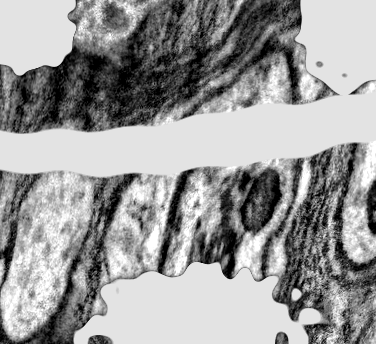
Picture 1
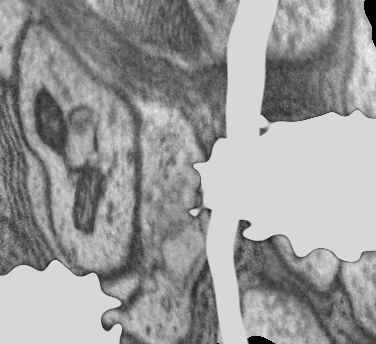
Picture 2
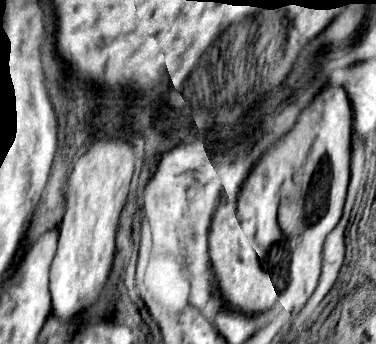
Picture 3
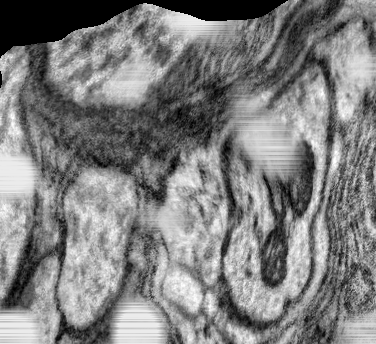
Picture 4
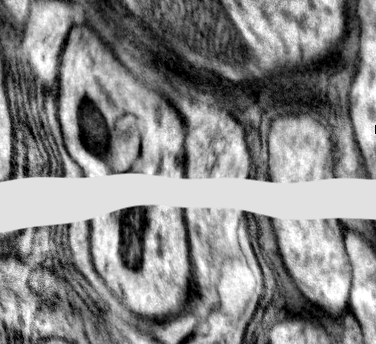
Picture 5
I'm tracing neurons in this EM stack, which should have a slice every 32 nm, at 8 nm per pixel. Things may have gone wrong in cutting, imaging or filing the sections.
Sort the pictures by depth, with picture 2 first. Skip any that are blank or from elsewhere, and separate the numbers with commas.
2, 5, 3, 4, 1

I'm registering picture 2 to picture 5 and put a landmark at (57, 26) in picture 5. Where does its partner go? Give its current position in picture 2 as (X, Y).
(13, 19)

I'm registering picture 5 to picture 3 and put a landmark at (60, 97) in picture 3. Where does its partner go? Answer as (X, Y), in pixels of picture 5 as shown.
(344, 71)

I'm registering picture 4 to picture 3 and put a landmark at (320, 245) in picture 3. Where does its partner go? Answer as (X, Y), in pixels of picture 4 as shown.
(309, 231)

